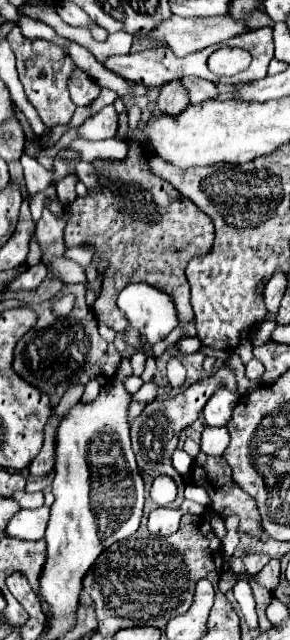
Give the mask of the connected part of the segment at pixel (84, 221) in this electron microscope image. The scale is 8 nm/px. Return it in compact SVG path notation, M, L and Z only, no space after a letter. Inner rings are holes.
M134 138L130 140L130 152L122 164L102 164L100 160L96 162L98 172L102 174L102 190L100 192L88 192L88 196L82 200L84 204L72 204L70 212L70 222L66 226L66 246L78 246L82 242L88 242L94 246L94 256L92 260L100 266L102 262L108 262L108 268L102 272L102 294L94 302L94 316L98 318L100 324L106 324L114 328L116 332L126 330L128 322L122 318L122 312L116 306L116 298L124 286L130 282L148 282L166 294L172 296L174 306L178 310L178 320L180 326L194 324L194 310L190 303L190 286L184 276L184 268L190 258L198 254L206 254L214 242L214 222L200 212L188 198L178 198L176 190L170 186L170 182L154 176L150 168L146 166L146 154L142 152L140 142Z

